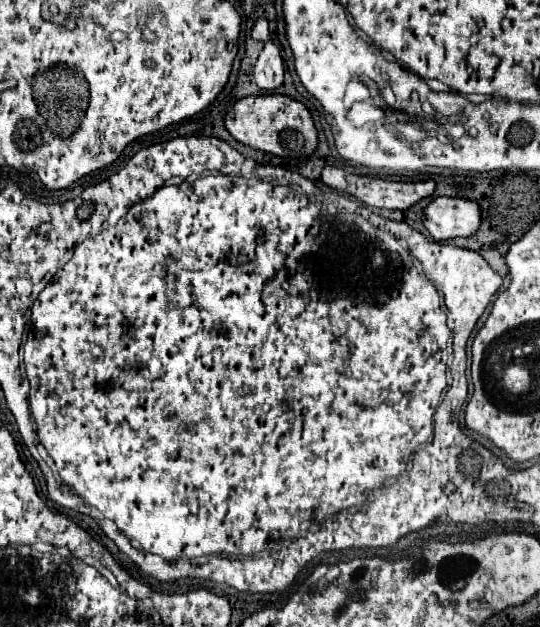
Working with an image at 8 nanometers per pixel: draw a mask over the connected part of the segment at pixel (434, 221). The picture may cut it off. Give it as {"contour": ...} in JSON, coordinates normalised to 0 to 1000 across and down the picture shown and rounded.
{"contour":[[[804,316],[785,335],[785,360],[804,383],[874,376],[893,357],[893,335],[881,319],[867,316]]]}

